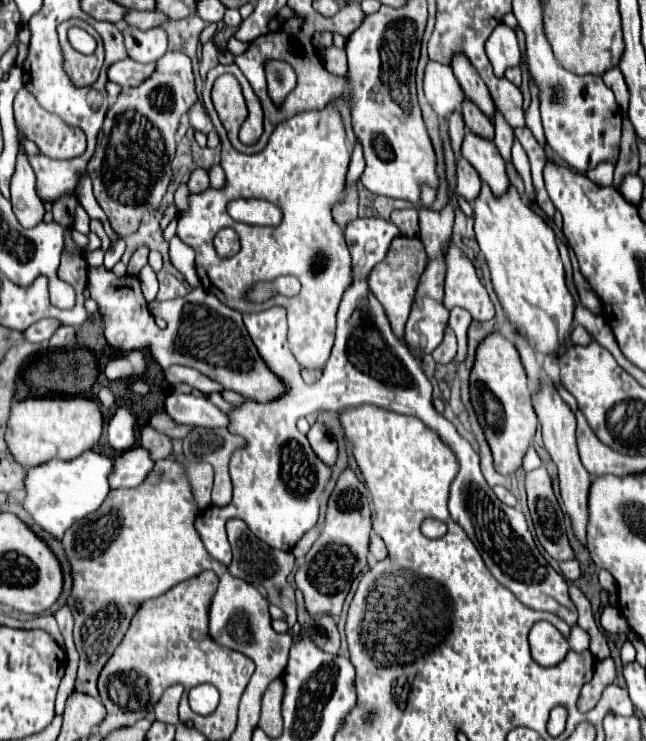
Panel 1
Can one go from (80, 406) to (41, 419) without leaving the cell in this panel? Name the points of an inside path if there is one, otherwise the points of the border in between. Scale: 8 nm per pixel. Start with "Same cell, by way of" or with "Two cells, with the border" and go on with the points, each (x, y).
Same cell, by way of (49, 420)

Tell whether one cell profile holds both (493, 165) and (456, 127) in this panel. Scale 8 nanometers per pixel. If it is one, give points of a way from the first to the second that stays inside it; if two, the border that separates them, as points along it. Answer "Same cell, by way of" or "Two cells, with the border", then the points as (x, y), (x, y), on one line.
Two cells, with the border (461, 156), (459, 148), (461, 147), (462, 137), (464, 137), (466, 130)

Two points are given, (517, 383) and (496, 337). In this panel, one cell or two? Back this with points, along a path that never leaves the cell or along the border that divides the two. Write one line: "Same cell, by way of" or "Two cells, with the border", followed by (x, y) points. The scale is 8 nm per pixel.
Same cell, by way of (505, 357)

